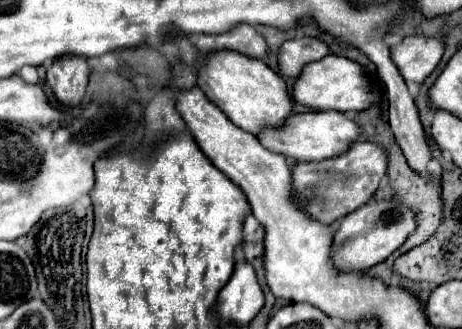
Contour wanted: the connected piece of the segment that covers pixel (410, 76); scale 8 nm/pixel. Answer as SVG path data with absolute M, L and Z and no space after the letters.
M405 36L401 40L401 44L393 46L393 62L397 64L397 68L401 70L401 76L405 78L405 82L415 82L421 84L439 64L441 56L443 56L443 40L439 40L437 36Z

